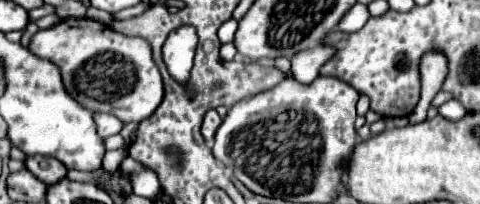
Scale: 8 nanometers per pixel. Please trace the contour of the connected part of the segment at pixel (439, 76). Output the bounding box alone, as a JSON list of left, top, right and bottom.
[408,50,448,122]

